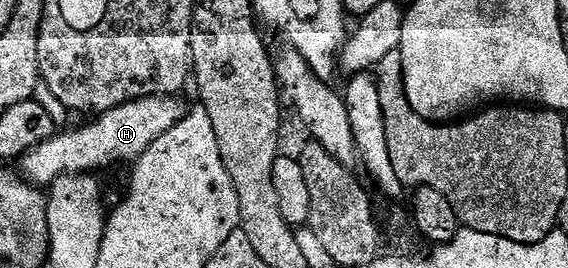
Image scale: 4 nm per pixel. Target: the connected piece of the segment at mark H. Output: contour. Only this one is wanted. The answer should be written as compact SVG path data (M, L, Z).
M175 95L142 97L103 112L89 127L80 127L77 131L61 130L42 145L24 152L22 174L30 183L51 185L55 179L75 173L99 172L99 167L110 166L112 159L116 163L123 159L138 160L154 145L154 141L158 141L158 137L184 119L186 106L182 100Z

